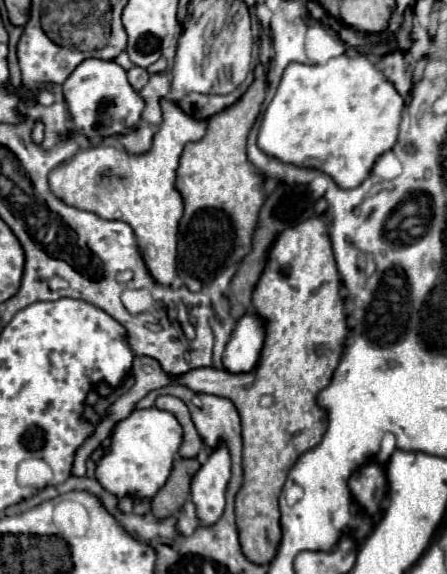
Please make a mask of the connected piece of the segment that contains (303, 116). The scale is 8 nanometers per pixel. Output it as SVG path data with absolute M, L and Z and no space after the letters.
M339 55L325 65L291 63L287 65L277 93L265 111L257 145L263 153L269 153L269 157L277 157L289 165L319 169L341 185L341 189L353 189L369 175L375 159L395 145L403 107L405 101L401 95L365 55L359 55L357 59Z

